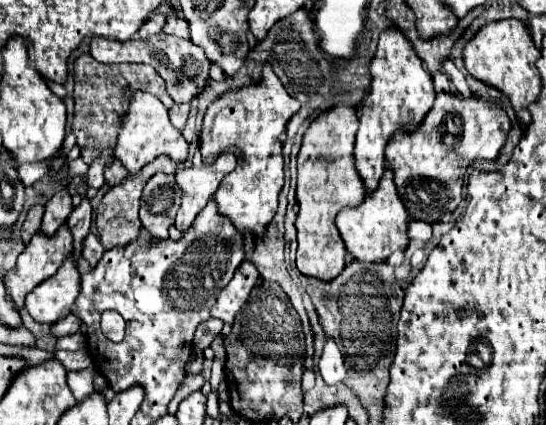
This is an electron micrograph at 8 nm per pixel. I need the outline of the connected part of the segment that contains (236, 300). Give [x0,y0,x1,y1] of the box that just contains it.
[211,262,259,324]

